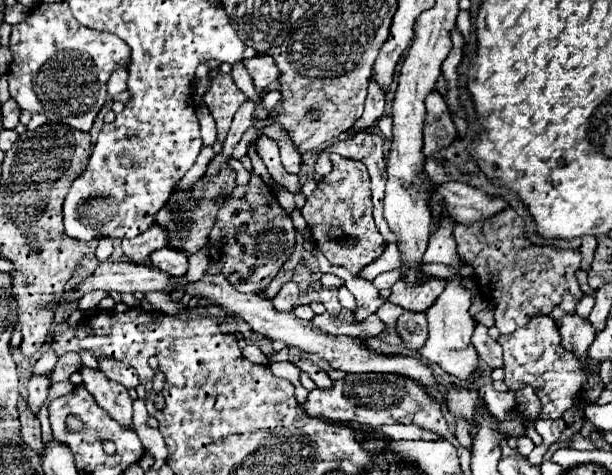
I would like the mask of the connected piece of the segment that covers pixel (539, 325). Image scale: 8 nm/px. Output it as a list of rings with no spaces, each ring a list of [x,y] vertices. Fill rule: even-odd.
[[[535,316],[527,326],[515,330],[513,334],[501,336],[497,340],[503,346],[503,354],[505,354],[505,384],[509,390],[519,390],[521,384],[531,384],[539,396],[539,400],[543,402],[541,408],[541,418],[549,418],[549,420],[557,420],[563,416],[563,412],[567,408],[571,408],[575,402],[581,400],[581,390],[583,390],[583,382],[585,382],[585,372],[581,370],[581,362],[575,358],[573,352],[567,352],[561,346],[561,336],[559,336],[559,328],[555,324],[555,320],[551,320],[549,316]]]

